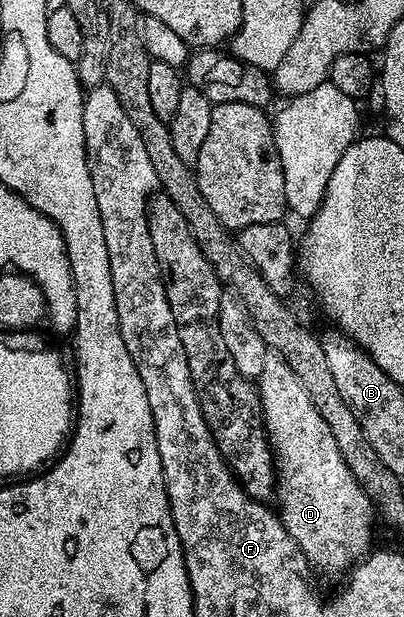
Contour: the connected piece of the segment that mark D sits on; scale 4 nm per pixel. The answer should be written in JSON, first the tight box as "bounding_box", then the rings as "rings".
{"bounding_box":[258,350,378,573],"rings":[[[270,350],[266,354],[258,387],[260,405],[264,411],[264,429],[276,461],[274,500],[280,503],[280,520],[289,538],[303,550],[304,559],[313,569],[347,573],[373,551],[372,523],[377,523],[378,516],[372,507],[372,499],[362,490],[354,474],[350,474],[350,466],[346,466],[342,450],[338,450],[338,442],[334,442],[334,434],[330,434],[330,426],[326,426],[314,402],[310,402],[310,394],[306,394],[302,382],[298,382],[298,374],[294,374],[288,363],[274,351]]]}

